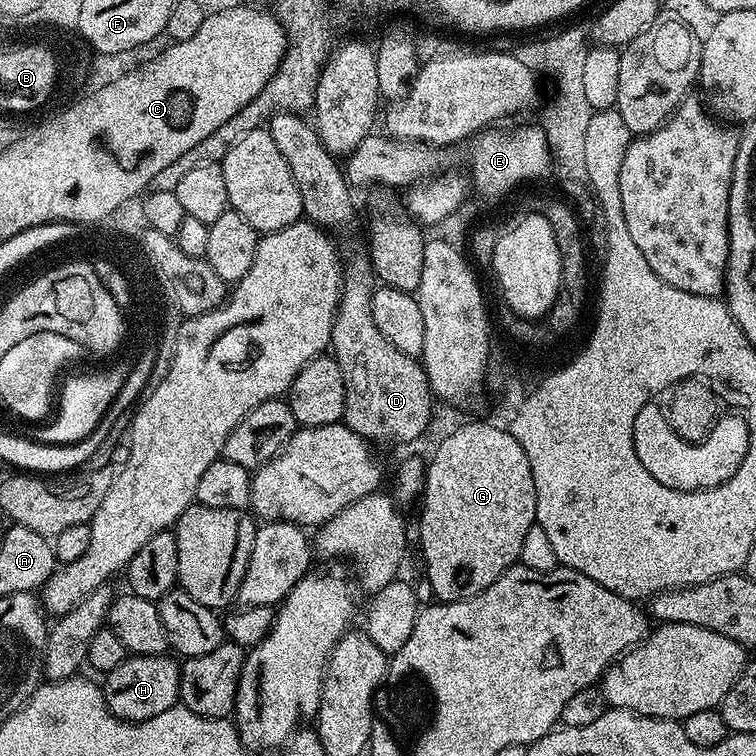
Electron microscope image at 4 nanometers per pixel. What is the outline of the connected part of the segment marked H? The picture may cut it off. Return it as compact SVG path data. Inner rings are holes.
M129 655L114 670L103 677L102 691L109 710L119 720L145 720L162 714L162 710L177 707L180 698L180 664L172 661L171 655L134 656Z

